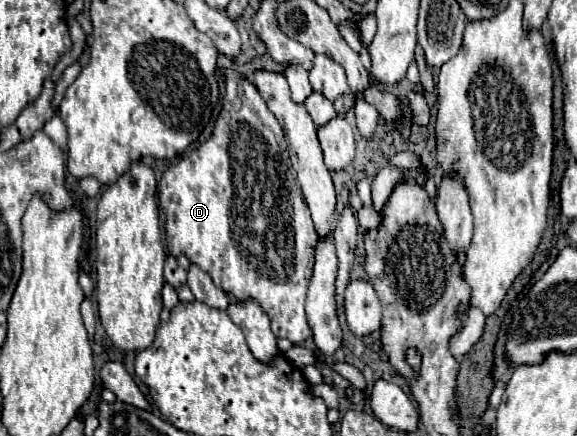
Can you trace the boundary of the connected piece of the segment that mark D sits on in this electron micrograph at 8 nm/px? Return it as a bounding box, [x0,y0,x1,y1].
[159,68,317,344]

